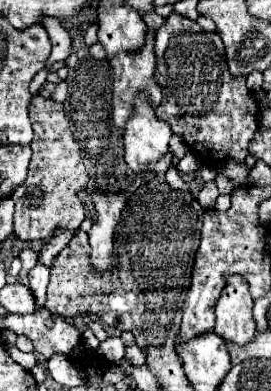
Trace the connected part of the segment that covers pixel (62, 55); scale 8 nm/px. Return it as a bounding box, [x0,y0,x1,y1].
[45,18,71,70]

